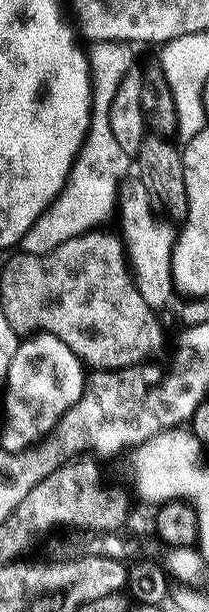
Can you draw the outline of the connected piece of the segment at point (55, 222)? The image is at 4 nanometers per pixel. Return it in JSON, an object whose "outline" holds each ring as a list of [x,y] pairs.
{"outline":[[[95,41],[89,46],[90,59],[90,129],[84,143],[74,160],[74,166],[66,180],[66,186],[58,192],[58,198],[32,223],[32,227],[20,242],[26,251],[45,251],[60,247],[68,239],[81,233],[89,233],[103,224],[102,220],[114,213],[118,200],[118,191],[127,180],[132,169],[132,158],[124,152],[114,138],[108,120],[108,111],[112,111],[112,99],[116,96],[116,87],[120,79],[128,72],[128,67],[136,64],[136,58],[129,44],[124,41]]]}

